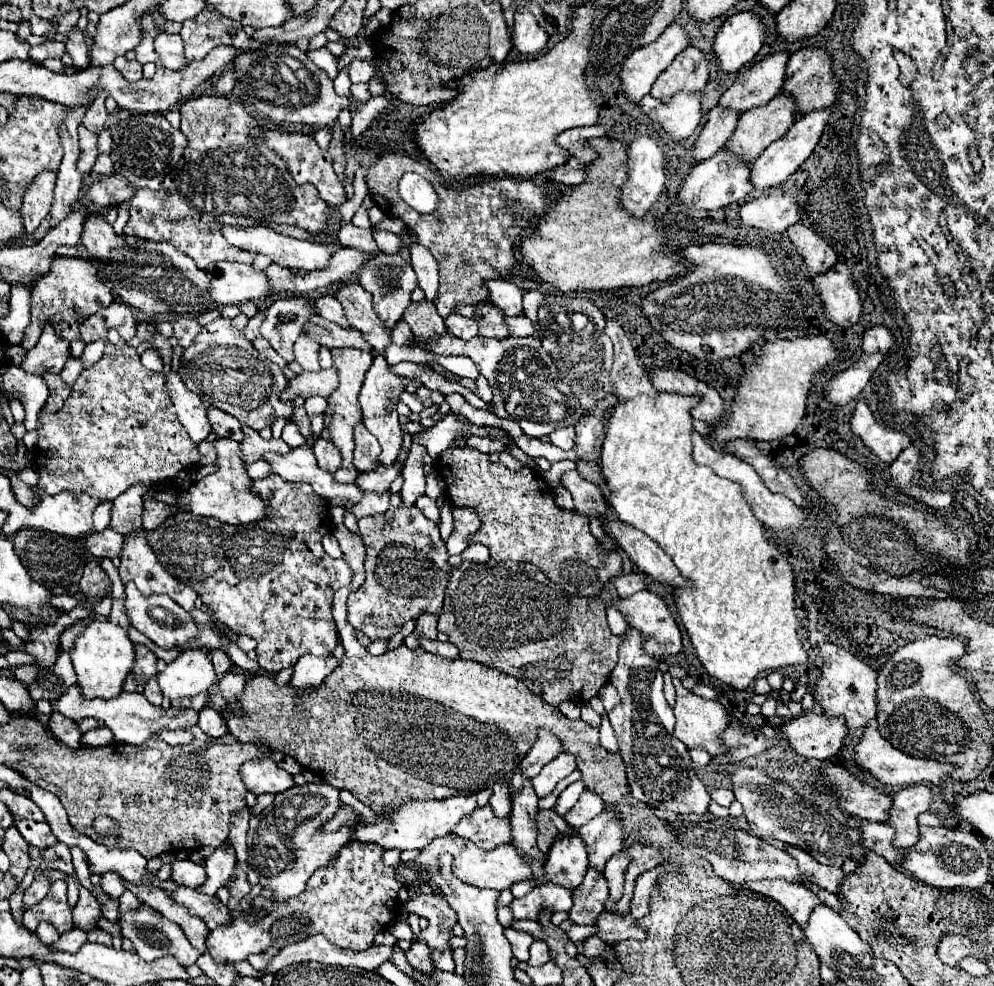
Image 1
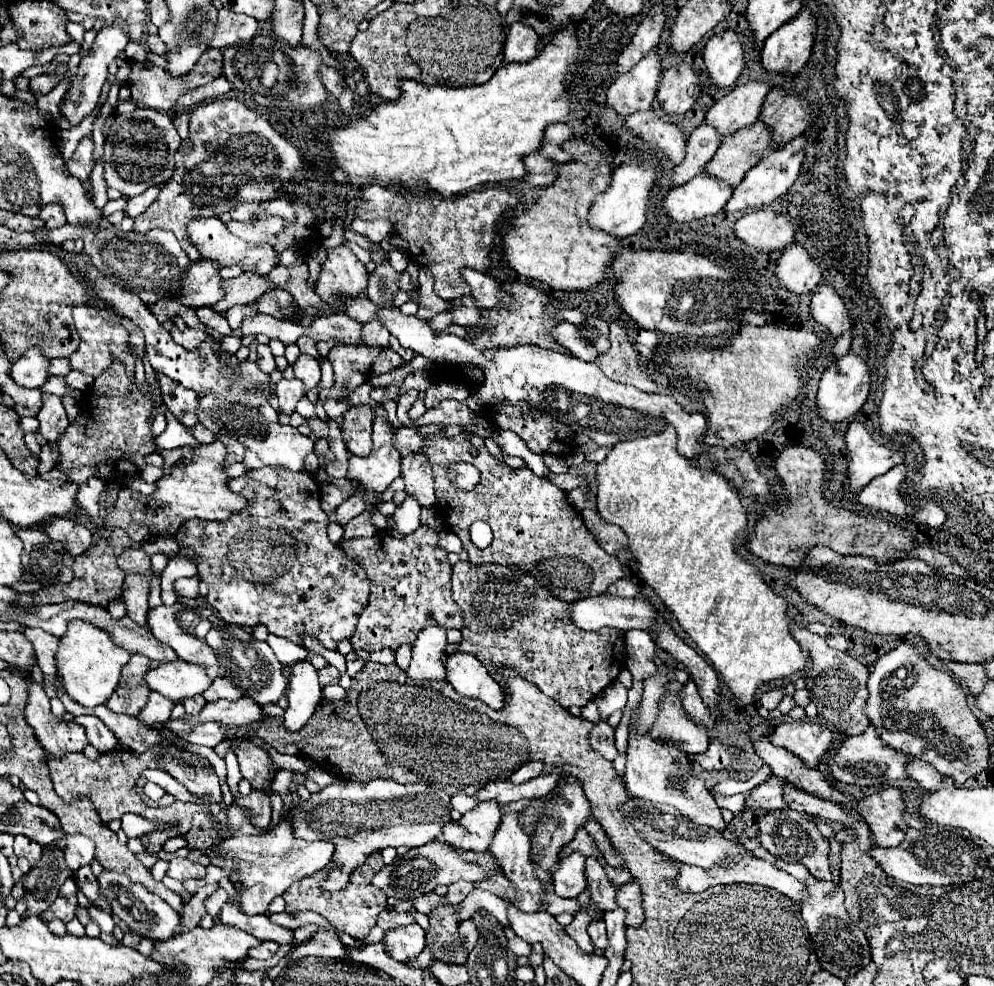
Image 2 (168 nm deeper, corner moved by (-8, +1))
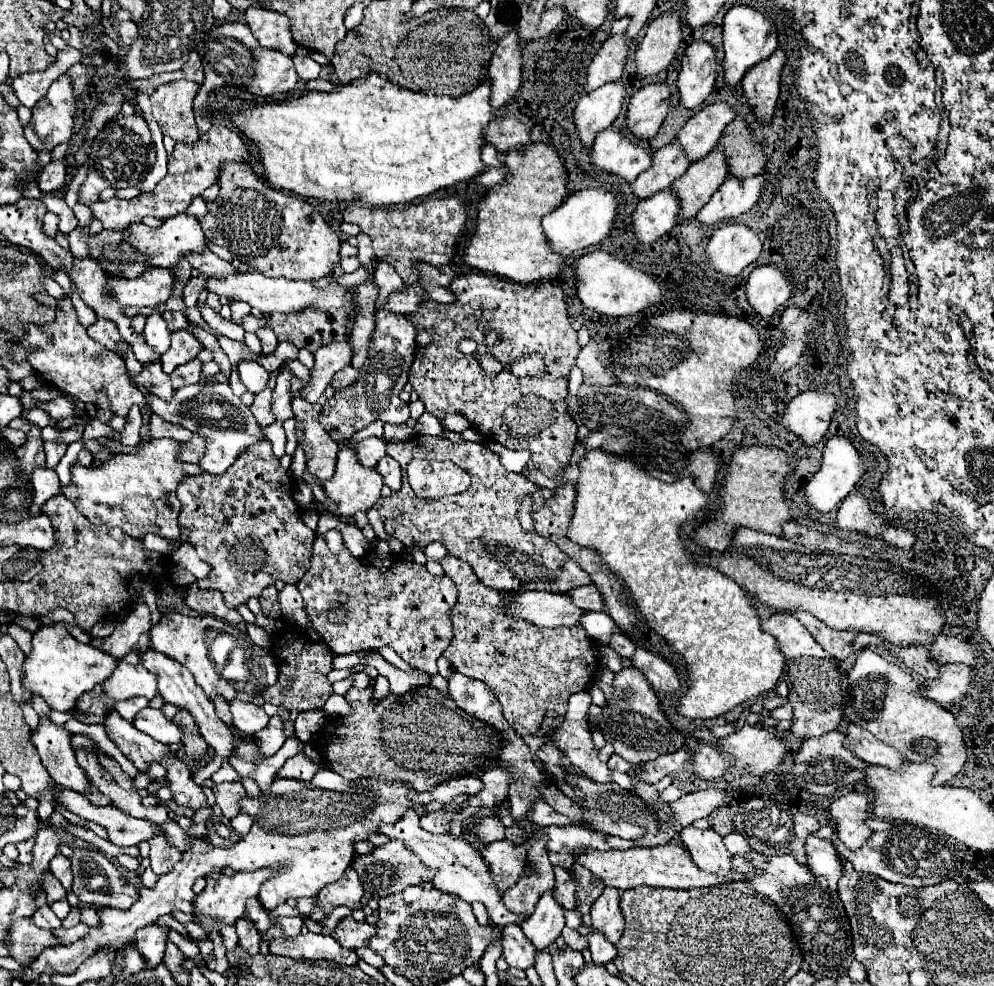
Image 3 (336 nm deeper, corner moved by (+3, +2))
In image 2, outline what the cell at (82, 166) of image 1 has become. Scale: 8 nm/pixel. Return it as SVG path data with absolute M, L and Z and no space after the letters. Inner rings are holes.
M84 137L78 145L78 149L74 151L74 155L66 161L66 169L72 177L80 179L80 181L86 181L92 173L92 167L94 167L94 161L92 161L92 149L94 149L94 143L92 143L92 137Z

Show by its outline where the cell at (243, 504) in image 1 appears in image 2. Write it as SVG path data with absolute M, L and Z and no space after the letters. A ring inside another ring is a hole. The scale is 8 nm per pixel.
M214 441L210 445L192 447L192 461L182 457L178 461L178 465L172 467L170 473L164 475L156 483L156 491L150 497L136 493L128 487L122 487L118 491L118 499L112 509L106 509L108 493L102 491L98 505L100 505L100 519L104 521L104 527L106 529L120 527L130 535L132 541L142 543L146 539L152 539L152 537L158 537L164 533L174 535L176 529L192 517L202 517L208 521L222 521L230 513L244 509L246 499L242 499L236 493L230 493L230 489L226 489L228 477L222 467L224 457L226 457L226 449L220 441ZM180 509L184 509L184 513Z

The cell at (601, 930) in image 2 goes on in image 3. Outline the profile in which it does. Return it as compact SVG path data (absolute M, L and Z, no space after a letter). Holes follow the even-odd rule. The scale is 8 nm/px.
M563 928L563 932L561 932L561 936L563 936L563 940L567 942L567 946L569 948L573 948L573 950L585 950L587 946L589 946L589 942L587 942L587 938L585 936L581 936L577 930L573 930L573 928Z

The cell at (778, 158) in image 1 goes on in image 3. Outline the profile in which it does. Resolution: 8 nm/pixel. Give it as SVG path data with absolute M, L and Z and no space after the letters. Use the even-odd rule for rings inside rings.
M769 172L743 180L737 180L733 176L727 178L721 188L711 196L711 200L699 210L697 220L701 220L703 224L715 224L749 212L759 202L767 176Z

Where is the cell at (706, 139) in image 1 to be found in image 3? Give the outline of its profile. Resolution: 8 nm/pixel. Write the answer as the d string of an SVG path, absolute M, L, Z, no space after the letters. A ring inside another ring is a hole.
M671 142L653 154L653 166L635 178L633 192L641 200L649 198L663 188L669 188L687 172L689 166L691 160L687 160L687 154L683 152L683 148L679 148L679 142Z

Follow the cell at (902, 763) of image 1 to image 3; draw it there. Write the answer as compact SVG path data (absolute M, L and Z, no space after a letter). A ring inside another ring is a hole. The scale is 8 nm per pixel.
M833 730L819 738L809 738L801 744L793 766L793 776L801 788L813 794L829 796L839 786L855 786L857 782L865 780L865 770L869 764L855 758L855 754L843 746L843 740L845 740L845 732Z

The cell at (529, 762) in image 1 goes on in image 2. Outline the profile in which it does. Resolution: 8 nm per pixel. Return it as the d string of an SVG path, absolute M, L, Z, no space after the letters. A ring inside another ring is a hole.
M530 761L530 763L524 763L518 771L514 771L514 773L510 775L510 781L514 781L514 783L530 781L530 779L538 777L540 773L542 773L542 763L534 763L534 761Z

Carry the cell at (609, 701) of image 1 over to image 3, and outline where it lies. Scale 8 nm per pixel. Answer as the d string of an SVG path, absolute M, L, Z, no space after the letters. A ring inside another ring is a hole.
M577 692L569 698L569 710L561 728L551 734L555 745L567 754L567 760L583 770L595 782L611 782L609 768L599 760L599 750L593 744L587 726L587 712L591 706L589 692Z

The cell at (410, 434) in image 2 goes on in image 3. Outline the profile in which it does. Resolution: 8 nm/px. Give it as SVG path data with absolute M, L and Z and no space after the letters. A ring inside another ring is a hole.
M371 436L371 438L357 442L355 448L357 448L357 456L361 458L361 462L365 462L365 466L375 466L385 456L387 440Z

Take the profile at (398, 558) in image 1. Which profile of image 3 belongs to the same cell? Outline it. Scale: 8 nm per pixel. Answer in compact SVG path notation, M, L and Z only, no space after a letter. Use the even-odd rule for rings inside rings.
M317 536L313 542L311 568L297 584L297 590L303 596L303 608L311 626L335 654L389 646L411 666L431 676L437 674L437 660L453 638L451 608L457 600L457 588L451 578L435 576L423 564L407 562L401 554L393 552L383 558L373 552L355 558L343 546L339 554L331 554L325 536ZM337 592L349 596L349 616L345 624L333 628L325 612L337 598Z

